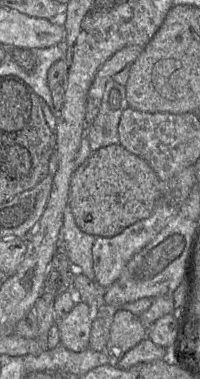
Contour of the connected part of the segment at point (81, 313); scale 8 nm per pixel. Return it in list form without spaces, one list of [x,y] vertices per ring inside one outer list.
[[[79,301],[68,315],[58,323],[60,344],[74,352],[89,348],[94,308]]]

